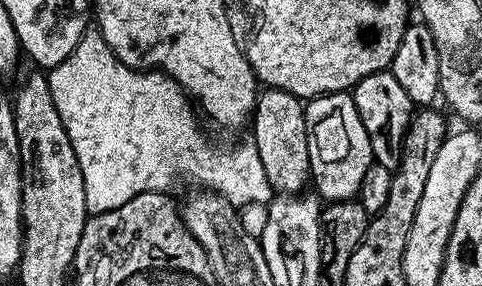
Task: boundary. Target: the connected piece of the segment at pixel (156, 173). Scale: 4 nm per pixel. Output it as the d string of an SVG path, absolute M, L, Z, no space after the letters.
M99 30L85 31L78 45L74 45L70 57L51 68L47 76L50 93L54 97L54 109L58 109L62 125L66 125L70 145L74 145L78 165L82 169L89 215L118 209L118 205L126 205L126 201L130 201L130 197L138 197L138 193L167 192L168 187L176 182L193 183L196 186L193 188L221 195L237 209L245 209L251 203L267 205L272 202L274 192L270 181L266 181L266 169L262 169L255 143L245 141L237 147L215 147L208 143L196 124L197 112L186 92L163 71L136 71L118 61Z

